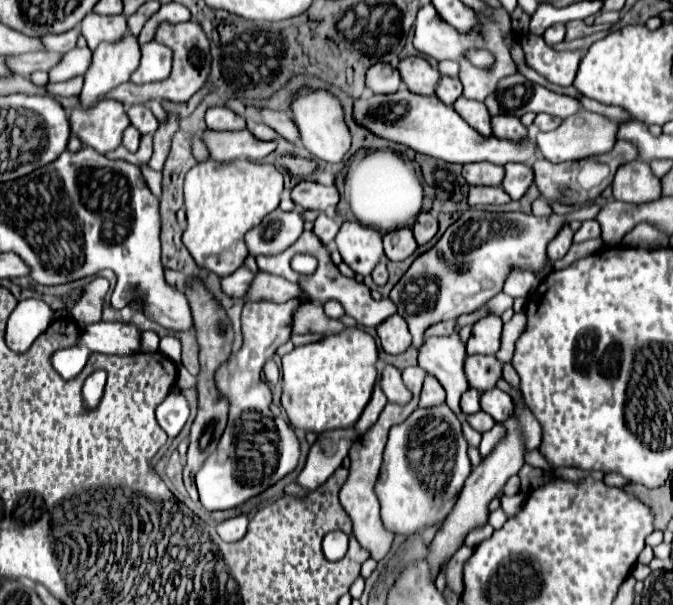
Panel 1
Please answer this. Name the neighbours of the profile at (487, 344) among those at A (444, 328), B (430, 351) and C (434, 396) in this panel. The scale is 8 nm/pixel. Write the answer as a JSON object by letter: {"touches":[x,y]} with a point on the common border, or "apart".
{"A":"apart","B":{"touches":[480,318]},"C":"apart"}

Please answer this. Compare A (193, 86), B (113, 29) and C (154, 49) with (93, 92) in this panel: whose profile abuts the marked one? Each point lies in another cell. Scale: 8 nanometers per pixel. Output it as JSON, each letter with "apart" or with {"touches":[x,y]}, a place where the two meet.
{"A":{"touches":[117,87]},"B":{"touches":[111,43]},"C":{"touches":[139,63]}}

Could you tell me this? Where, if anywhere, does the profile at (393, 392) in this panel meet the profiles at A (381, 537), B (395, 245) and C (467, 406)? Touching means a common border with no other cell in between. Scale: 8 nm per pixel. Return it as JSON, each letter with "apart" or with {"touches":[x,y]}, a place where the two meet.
{"A":{"touches":[399,403]},"B":"apart","C":"apart"}

